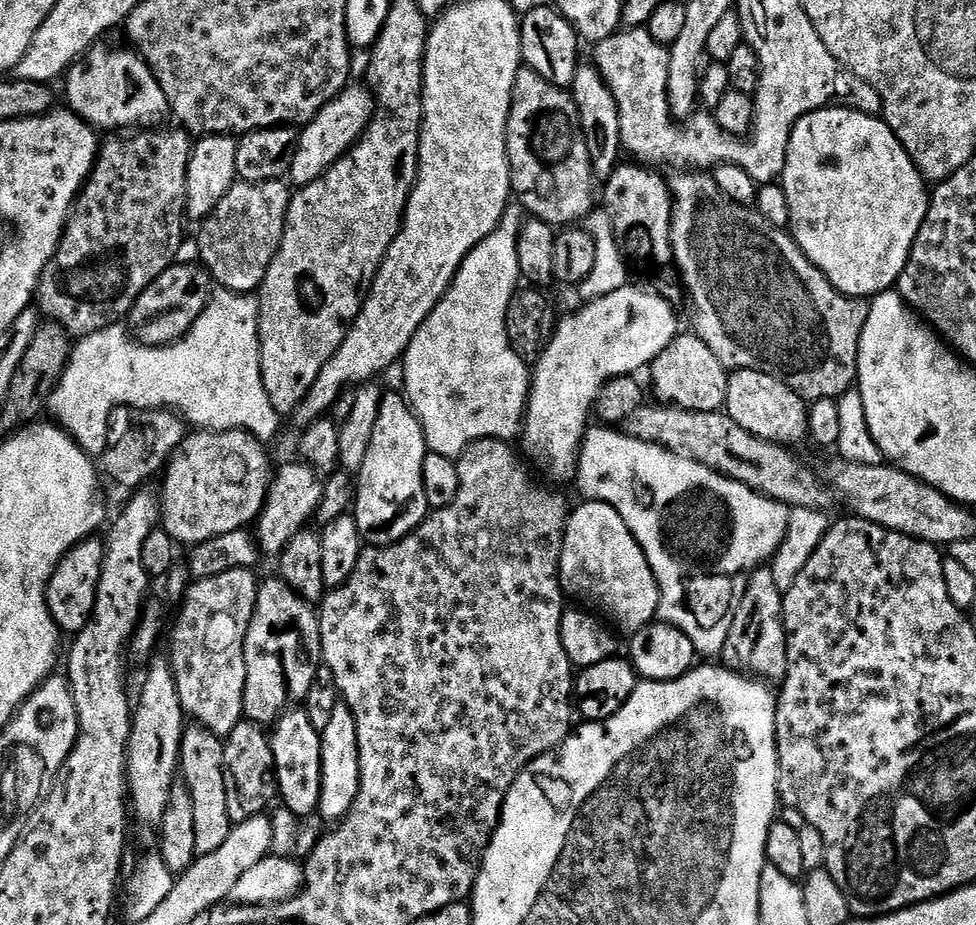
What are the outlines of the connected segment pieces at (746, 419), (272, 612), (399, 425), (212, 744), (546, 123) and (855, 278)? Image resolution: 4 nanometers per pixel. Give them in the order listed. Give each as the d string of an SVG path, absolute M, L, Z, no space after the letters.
M735 370L728 377L728 417L742 430L754 434L758 438L768 440L772 444L794 446L800 439L807 437L809 405L786 382L778 378L770 378L770 374L762 374L754 370Z
M273 578L263 581L258 590L254 614L244 639L246 662L246 690L244 691L244 719L253 720L261 726L275 725L289 711L291 700L303 702L310 686L314 686L316 672L322 666L322 642L320 641L320 618L317 609L303 600L284 580Z
M396 392L383 393L366 460L358 471L354 515L361 537L372 546L405 540L430 512L422 486L422 462L429 453L428 443L416 411Z
M189 723L180 743L179 773L182 783L190 790L190 802L194 802L194 850L197 856L214 854L214 850L230 838L234 827L230 809L226 806L223 739L201 724Z
M522 66L512 91L512 109L508 115L508 161L512 171L512 191L525 213L553 226L572 226L592 208L592 172L579 110L565 89L556 88L533 68Z
M829 106L806 114L792 128L792 137L788 147L788 157L782 183L786 190L786 202L790 202L790 218L788 228L790 235L796 245L818 266L818 270L825 276L843 296L854 296L857 298L875 298L882 292L889 291L899 281L902 270L910 258L910 250L916 241L918 230L926 218L926 210L930 199L930 188L923 176L914 166L914 162L898 142L894 130L880 116L867 116L865 112L858 112L855 108L843 106Z

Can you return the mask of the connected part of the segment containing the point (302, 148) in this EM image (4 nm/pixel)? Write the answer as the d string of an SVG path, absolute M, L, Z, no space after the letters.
M349 86L327 104L325 108L309 124L303 125L300 132L298 150L294 150L294 162L290 166L287 179L293 189L299 190L310 186L334 162L338 162L356 145L360 136L368 129L374 111L374 97L367 87Z

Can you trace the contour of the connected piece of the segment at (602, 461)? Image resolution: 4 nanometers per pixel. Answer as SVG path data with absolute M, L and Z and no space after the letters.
M592 426L585 432L584 443L580 446L580 459L576 465L574 484L580 487L580 492L584 495L581 497L585 501L600 500L603 504L608 504L614 510L618 510L622 522L626 522L630 534L634 534L638 546L646 554L646 558L650 562L650 570L660 587L659 619L665 624L673 624L675 628L682 630L682 634L686 634L690 638L690 642L694 642L697 653L701 657L708 656L704 658L716 658L723 653L726 638L730 634L732 613L736 611L736 602L740 599L741 592L744 591L746 578L751 576L757 568L767 565L769 563L768 559L777 551L773 562L770 562L771 574L774 575L774 582L777 583L778 590L782 593L788 592L790 586L793 585L794 578L801 573L802 567L806 566L806 562L813 556L813 552L819 546L821 538L825 536L832 524L831 519L828 520L826 516L828 514L821 509L795 508L790 510L788 505L780 504L778 501L770 499L769 496L756 492L750 486L742 486L742 482L731 480L729 476L724 476L721 472L715 472L710 466L702 466L690 458L674 454L657 444L642 442L638 438L629 436L612 426Z

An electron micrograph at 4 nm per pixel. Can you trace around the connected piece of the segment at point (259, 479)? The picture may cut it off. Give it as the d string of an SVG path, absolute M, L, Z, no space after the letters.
M199 430L185 435L163 469L160 524L177 545L195 546L218 534L248 528L264 509L274 477L265 441L246 430Z

